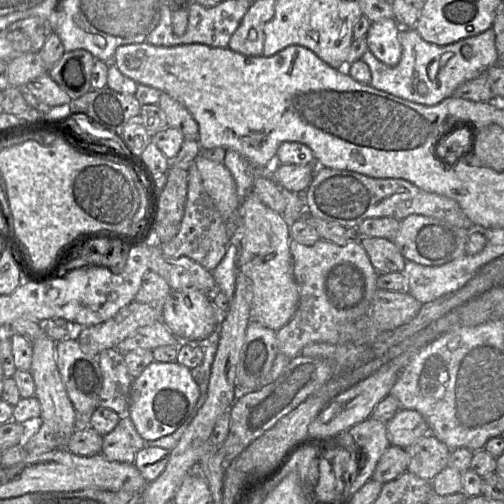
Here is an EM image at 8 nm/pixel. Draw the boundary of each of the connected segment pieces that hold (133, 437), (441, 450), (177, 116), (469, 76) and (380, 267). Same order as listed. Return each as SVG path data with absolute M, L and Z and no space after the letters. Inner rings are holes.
M127 413L120 416L117 426L103 436L101 455L108 460L134 464L136 454L146 447L146 441L139 435Z
M430 433L406 450L410 457L407 470L427 481L431 481L448 466L451 454L451 449Z
M162 92L157 105L164 112L169 127L178 129L185 139L198 139L198 124L179 101Z
M492 27L478 35L448 45L426 42L415 28L401 28L398 40L401 45L401 58L395 66L383 64L369 50L362 55L361 60L371 72L369 85L396 97L425 106L434 106L452 97L461 84L477 78L487 69L498 64L499 55L496 51L495 33ZM463 46L469 46L472 49L472 56L469 59L465 59L461 53Z
M378 237L359 239L378 273L403 273L406 260L393 240Z

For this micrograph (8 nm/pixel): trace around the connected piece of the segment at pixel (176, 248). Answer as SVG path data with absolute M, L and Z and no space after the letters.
M193 162L188 169L187 199L180 229L168 242L159 244L162 252L169 257L188 257L209 271L221 262L230 244L230 229L223 220L213 200L206 192L199 170Z

